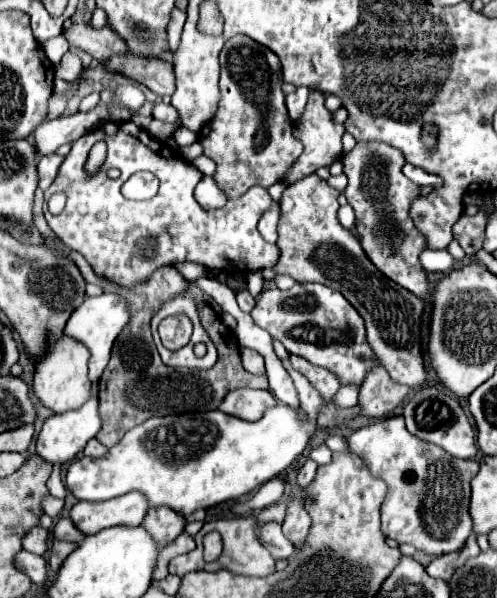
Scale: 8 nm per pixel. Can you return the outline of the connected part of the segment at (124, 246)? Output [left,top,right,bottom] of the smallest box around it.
[44,121,278,287]

